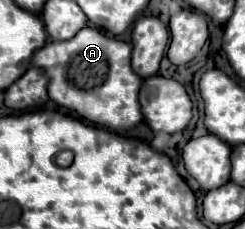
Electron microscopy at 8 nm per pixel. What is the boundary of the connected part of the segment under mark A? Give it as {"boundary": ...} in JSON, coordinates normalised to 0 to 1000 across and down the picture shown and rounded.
{"boundary":[[[343,118],[278,179],[188,188],[139,231],[131,284],[188,301],[204,336],[196,415],[220,450],[310,485],[384,546],[506,572],[580,528],[563,450],[580,345],[531,293],[531,223],[539,205],[522,188],[441,162],[400,127]]]}

